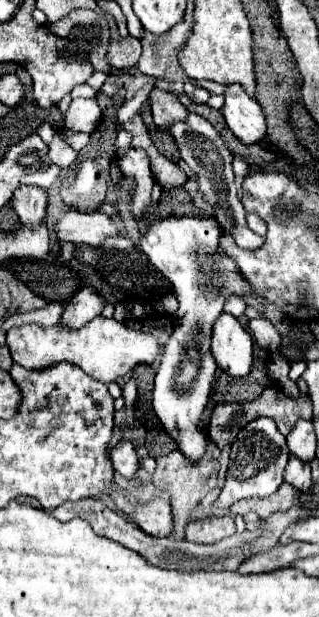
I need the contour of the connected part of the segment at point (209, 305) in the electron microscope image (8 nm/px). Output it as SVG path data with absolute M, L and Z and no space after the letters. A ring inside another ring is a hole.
M171 216L155 222L139 242L139 248L149 256L151 264L173 284L179 300L179 310L175 314L177 328L163 348L155 376L153 410L165 430L179 442L179 450L191 462L199 460L207 446L199 420L207 406L211 382L217 372L217 364L211 354L211 326L223 312L223 304L229 296L247 294L247 282L239 278L235 262L221 252L219 238L221 230L215 218Z

